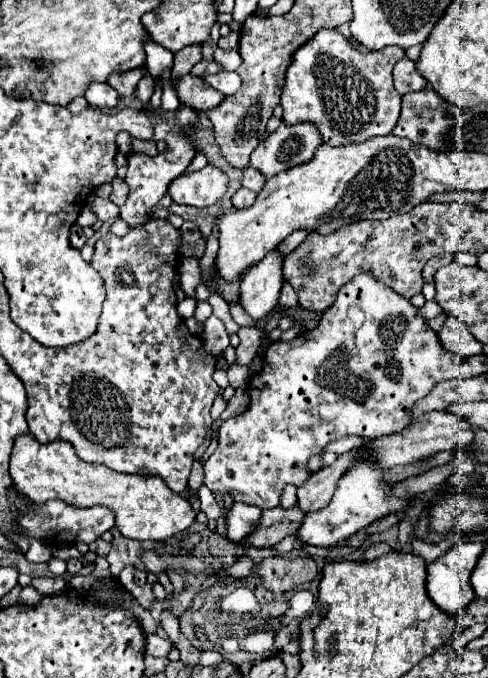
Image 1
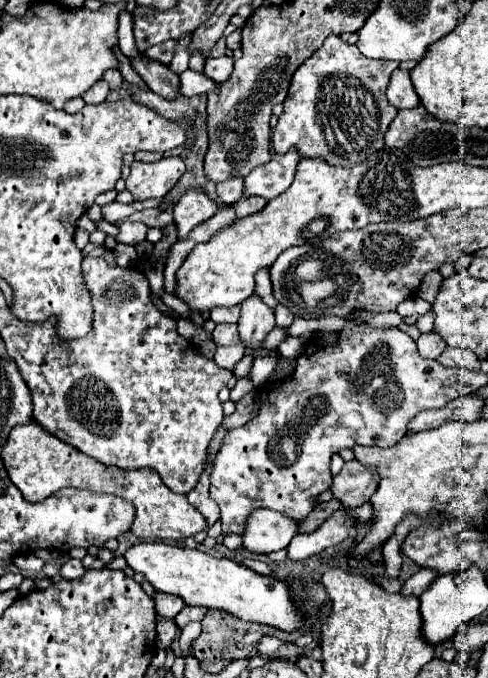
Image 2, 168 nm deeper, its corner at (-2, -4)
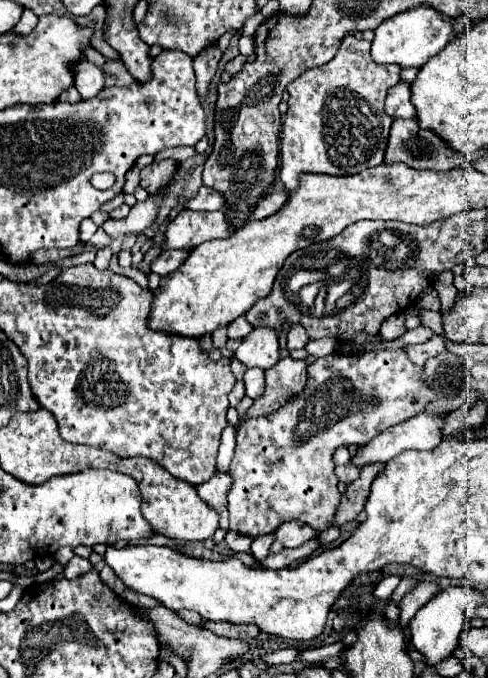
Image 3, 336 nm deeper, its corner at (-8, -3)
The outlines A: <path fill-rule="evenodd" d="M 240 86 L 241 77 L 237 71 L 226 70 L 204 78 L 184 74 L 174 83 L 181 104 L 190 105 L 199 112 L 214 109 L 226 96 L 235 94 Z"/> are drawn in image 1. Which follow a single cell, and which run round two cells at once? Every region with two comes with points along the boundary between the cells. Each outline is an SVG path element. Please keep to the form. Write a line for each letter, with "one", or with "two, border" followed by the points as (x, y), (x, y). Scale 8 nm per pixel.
A: two, border (202, 79), (214, 89), (225, 96)

